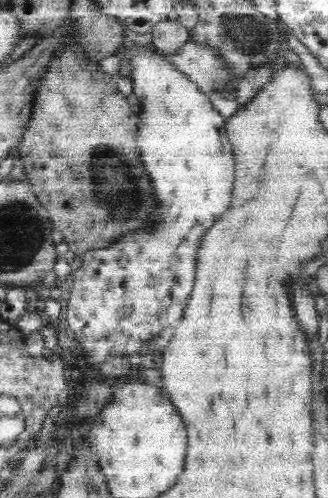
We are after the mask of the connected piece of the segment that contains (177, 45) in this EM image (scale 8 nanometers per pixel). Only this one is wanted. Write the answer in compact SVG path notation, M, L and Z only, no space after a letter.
M172 17L158 23L150 33L153 44L164 56L176 55L191 42L191 29L177 23Z

